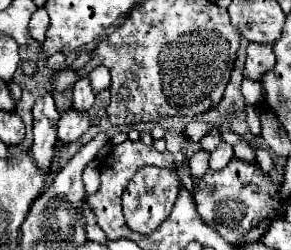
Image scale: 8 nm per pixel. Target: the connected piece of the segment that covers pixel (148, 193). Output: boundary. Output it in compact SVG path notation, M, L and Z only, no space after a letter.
M155 166L141 168L123 192L123 216L127 226L139 234L151 234L153 230L157 230L175 204L179 184L179 174L169 174L169 170L159 170Z

